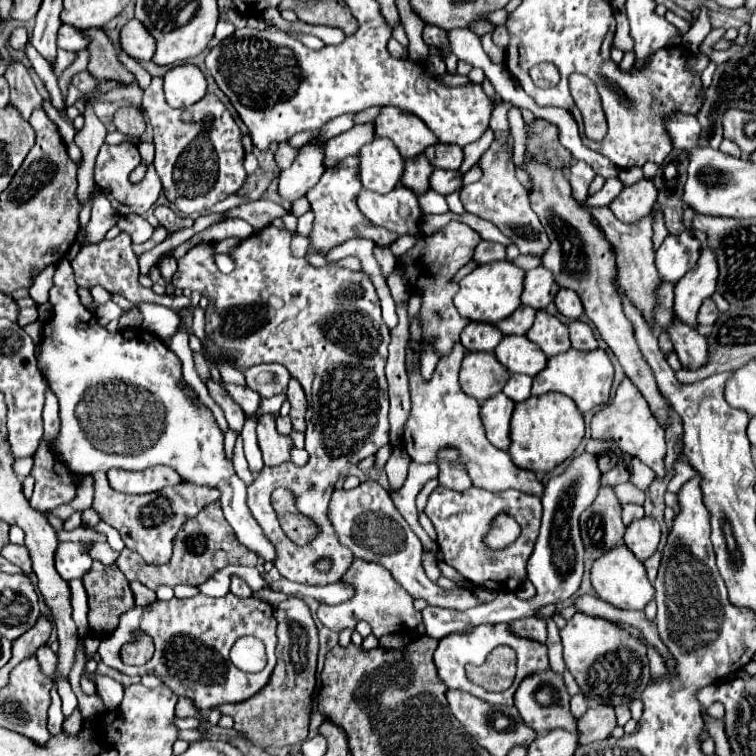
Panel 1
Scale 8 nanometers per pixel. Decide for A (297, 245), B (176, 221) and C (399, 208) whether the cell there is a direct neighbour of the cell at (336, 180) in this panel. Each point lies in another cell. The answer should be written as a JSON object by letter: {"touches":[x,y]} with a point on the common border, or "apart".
{"A":{"touches":[308,244]},"B":"apart","C":{"touches":[368,219]}}

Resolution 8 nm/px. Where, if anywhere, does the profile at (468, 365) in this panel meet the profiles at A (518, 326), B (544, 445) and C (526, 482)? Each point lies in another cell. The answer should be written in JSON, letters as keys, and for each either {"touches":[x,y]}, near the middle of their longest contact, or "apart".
{"A":"apart","B":"apart","C":{"touches":[460,384]}}

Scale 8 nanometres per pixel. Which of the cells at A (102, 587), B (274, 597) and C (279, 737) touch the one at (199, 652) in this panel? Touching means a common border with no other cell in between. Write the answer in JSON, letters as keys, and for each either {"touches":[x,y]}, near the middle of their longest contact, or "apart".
{"A":{"touches":[118,622]},"B":{"touches":[262,600]},"C":{"touches":[272,670]}}

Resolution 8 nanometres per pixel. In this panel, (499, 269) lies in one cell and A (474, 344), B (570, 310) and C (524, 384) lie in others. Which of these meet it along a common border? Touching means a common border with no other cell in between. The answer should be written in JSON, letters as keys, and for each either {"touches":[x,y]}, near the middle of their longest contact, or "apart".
{"A":{"touches":[483,322]},"B":"apart","C":"apart"}

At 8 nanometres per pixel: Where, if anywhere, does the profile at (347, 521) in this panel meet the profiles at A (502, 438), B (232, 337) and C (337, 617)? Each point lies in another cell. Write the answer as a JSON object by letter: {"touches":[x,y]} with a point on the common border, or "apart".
{"A":"apart","B":{"touches":[334,528]},"C":{"touches":[389,572]}}

